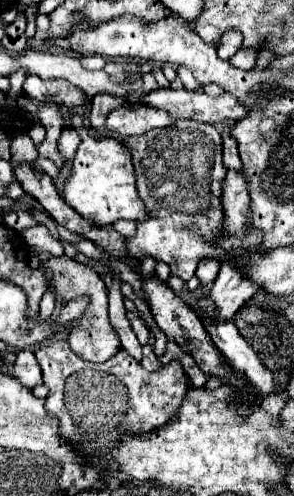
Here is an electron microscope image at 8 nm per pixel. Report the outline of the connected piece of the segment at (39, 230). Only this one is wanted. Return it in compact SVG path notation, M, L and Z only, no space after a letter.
M33 225L33 227L27 227L27 229L21 229L21 235L25 237L29 247L41 247L41 251L47 251L55 257L63 255L63 245L49 235L45 225Z

